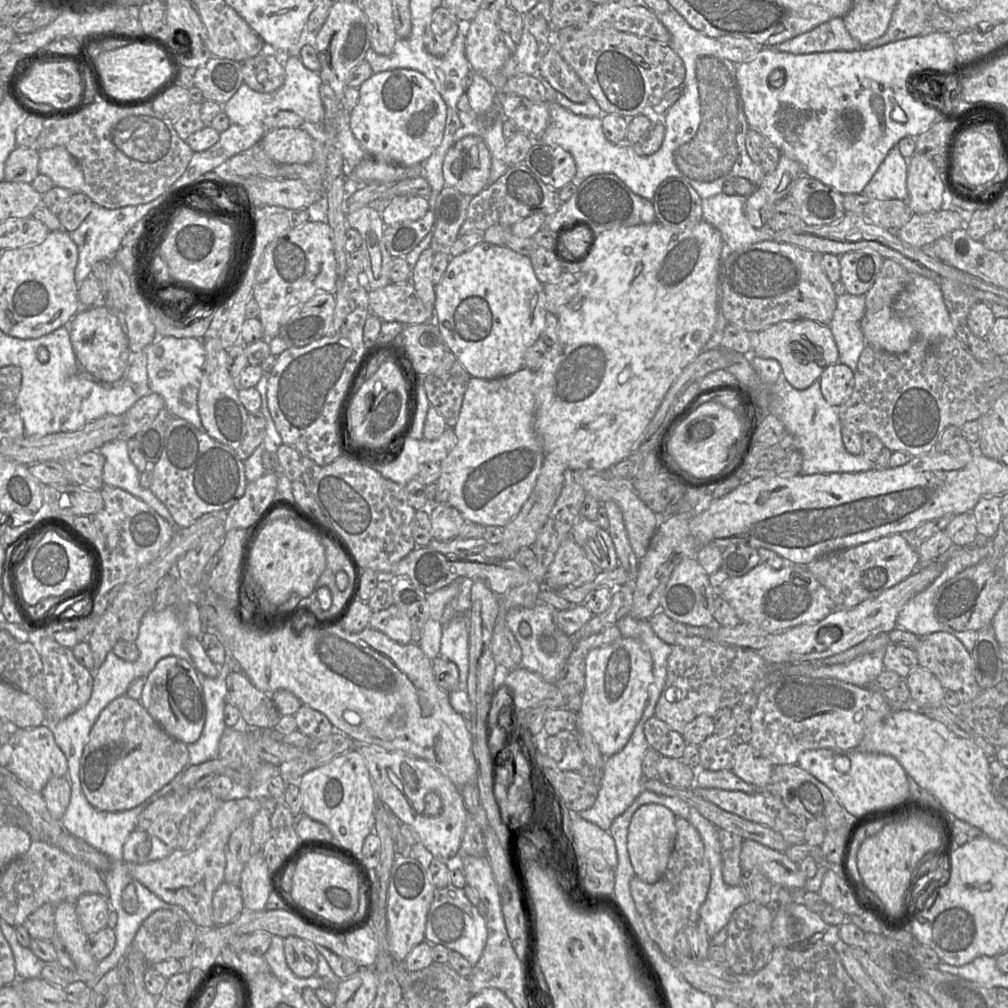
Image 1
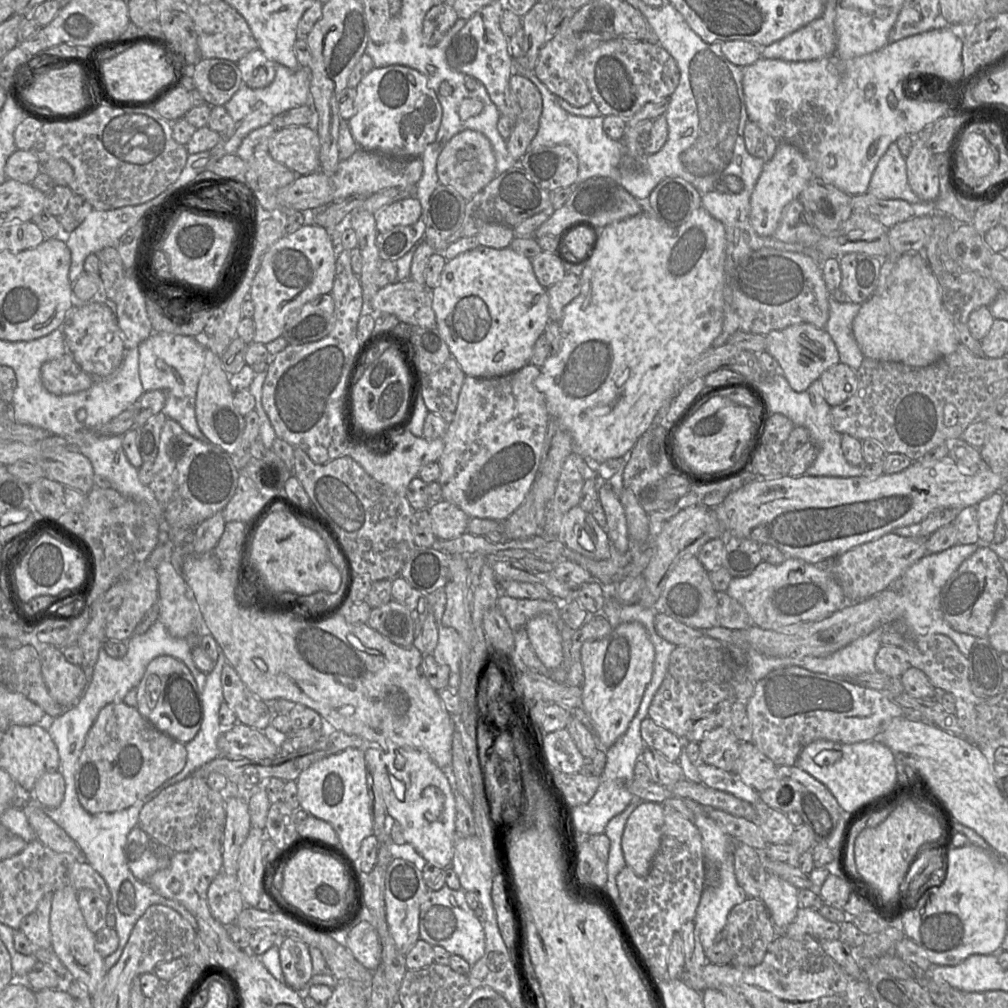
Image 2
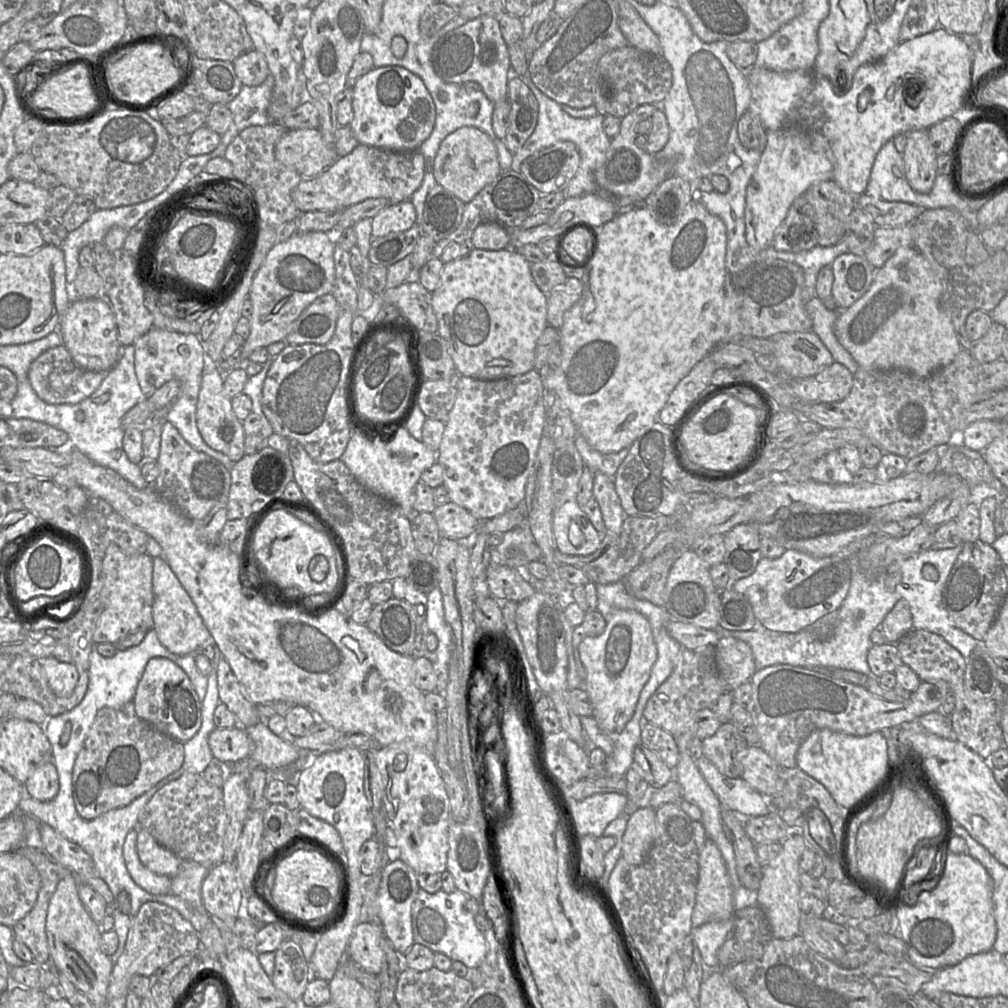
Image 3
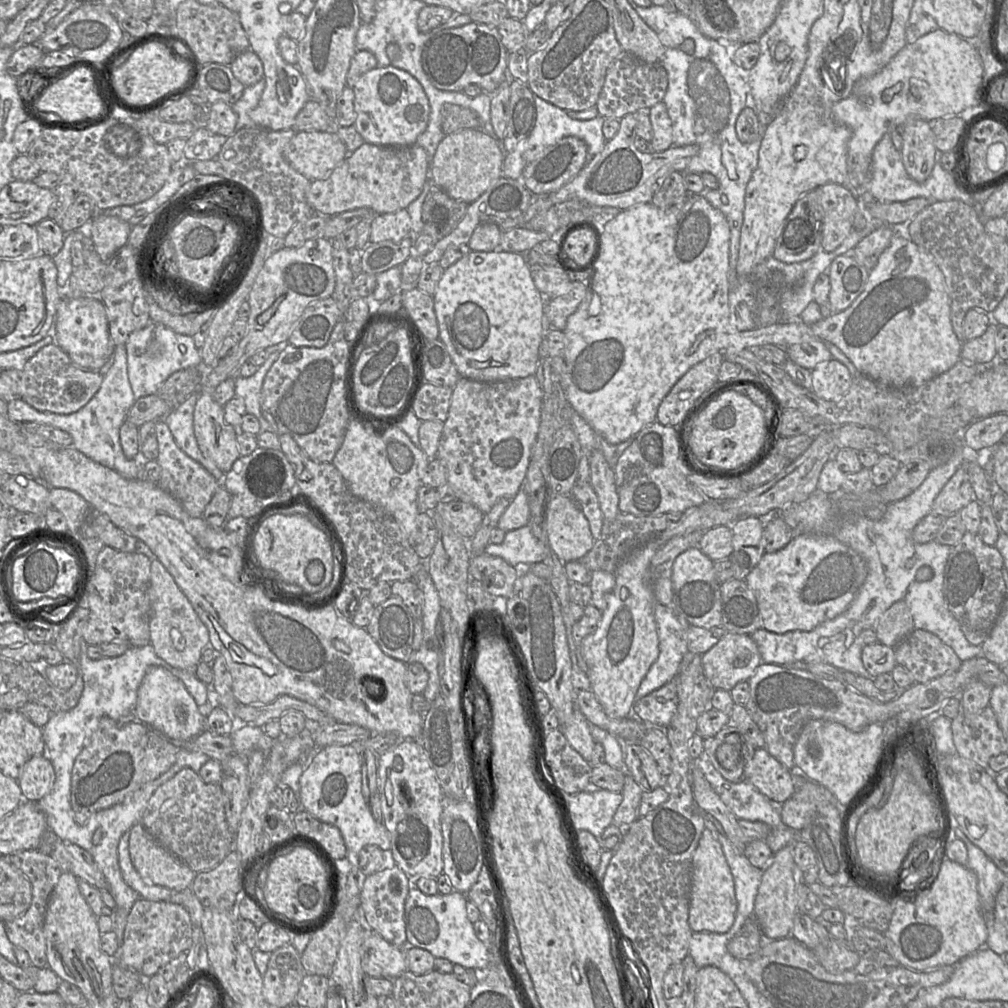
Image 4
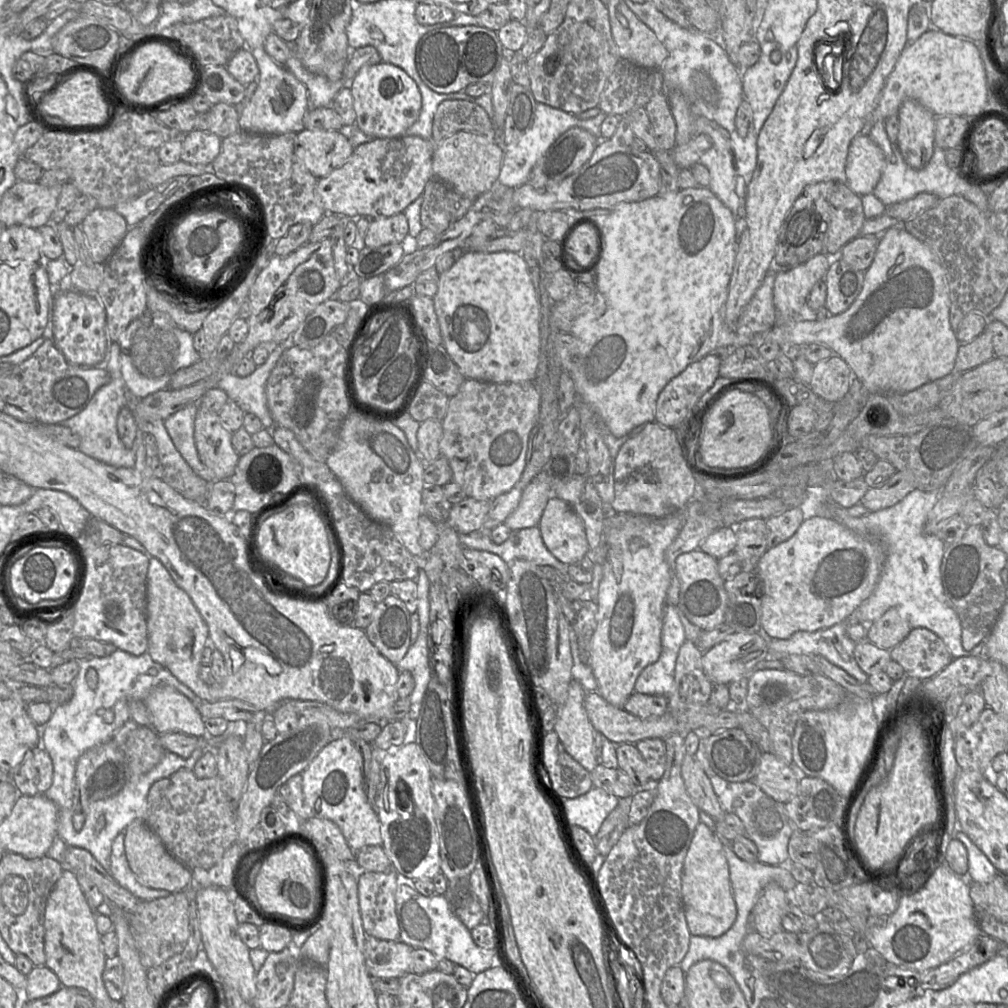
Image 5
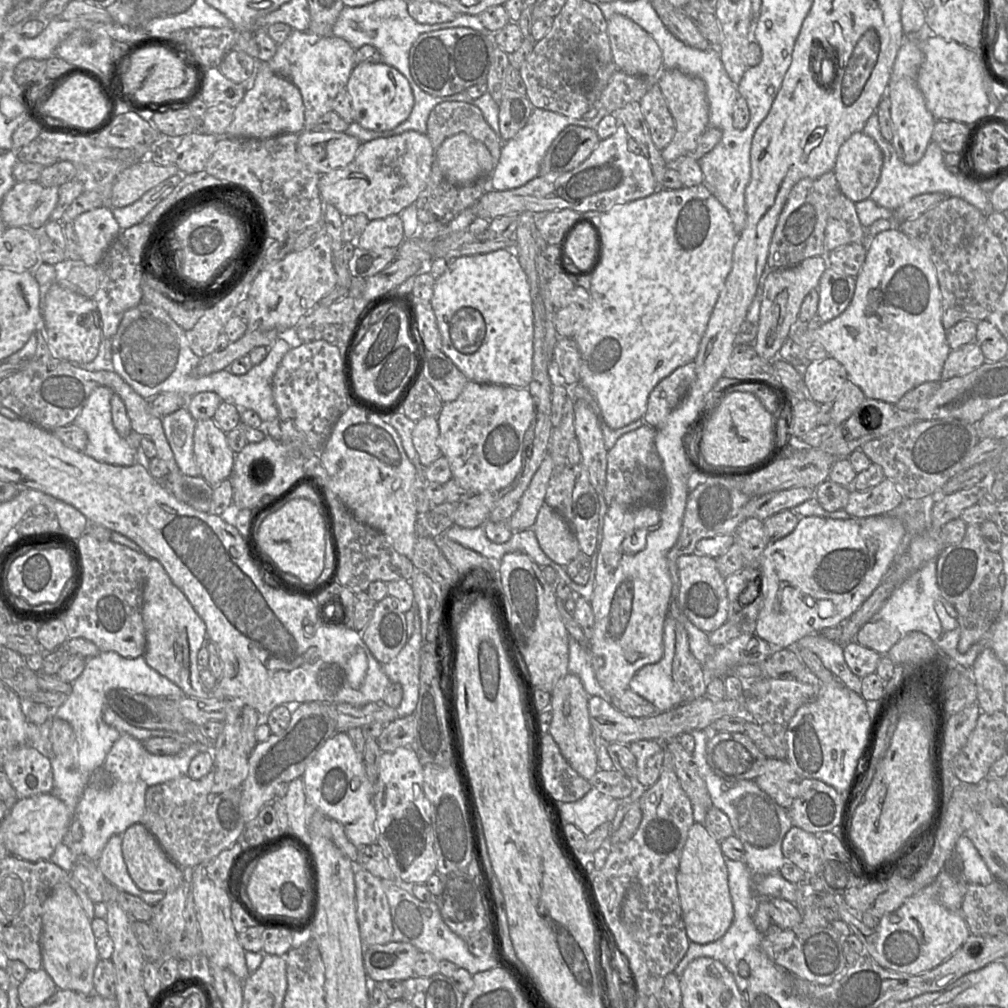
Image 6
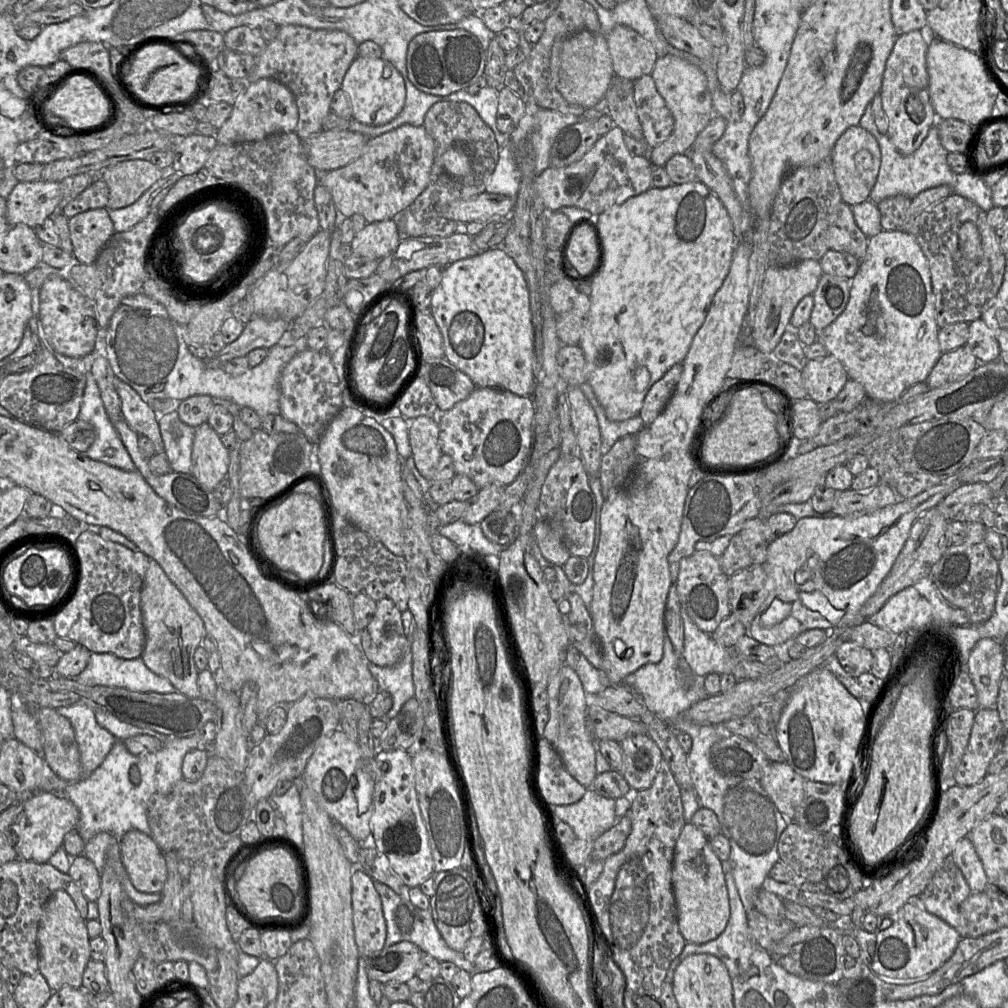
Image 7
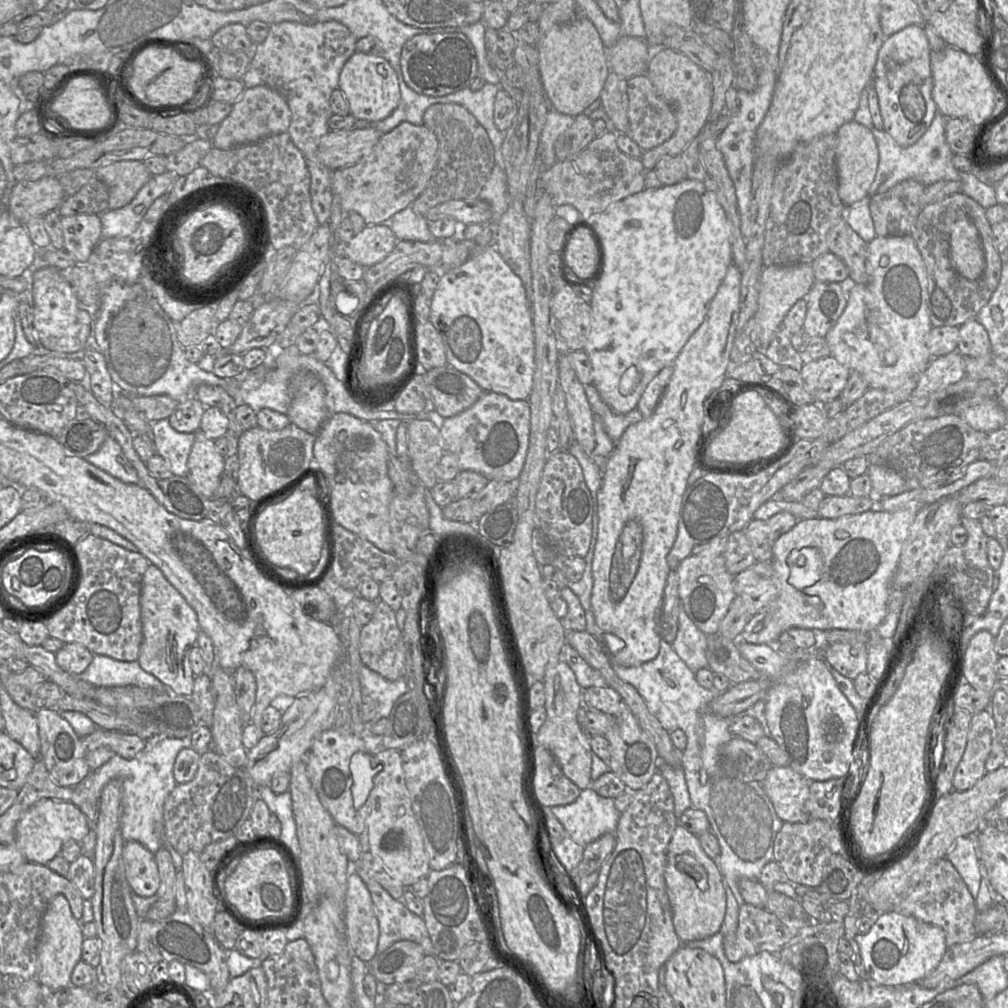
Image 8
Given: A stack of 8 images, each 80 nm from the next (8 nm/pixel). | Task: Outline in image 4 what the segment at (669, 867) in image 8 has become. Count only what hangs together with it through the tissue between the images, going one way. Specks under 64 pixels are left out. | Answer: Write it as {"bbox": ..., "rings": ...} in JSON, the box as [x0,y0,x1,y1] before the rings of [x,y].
{"bbox":[689,828,737,933],"rings":[[[705,828],[692,856],[689,927],[694,933],[726,933],[734,923],[736,911],[737,900],[730,868],[719,841]]]}

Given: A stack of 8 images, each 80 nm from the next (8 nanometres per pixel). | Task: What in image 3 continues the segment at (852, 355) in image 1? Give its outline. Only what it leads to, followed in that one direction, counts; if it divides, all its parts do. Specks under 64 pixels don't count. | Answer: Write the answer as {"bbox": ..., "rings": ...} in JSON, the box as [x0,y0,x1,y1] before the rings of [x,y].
{"bbox":[806,297,859,375],"rings":[[[818,297],[806,304],[806,312],[812,320],[811,330],[818,335],[833,356],[834,361],[843,364],[854,375],[859,365],[851,354],[839,343],[834,333],[834,324],[838,313],[828,310]]]}

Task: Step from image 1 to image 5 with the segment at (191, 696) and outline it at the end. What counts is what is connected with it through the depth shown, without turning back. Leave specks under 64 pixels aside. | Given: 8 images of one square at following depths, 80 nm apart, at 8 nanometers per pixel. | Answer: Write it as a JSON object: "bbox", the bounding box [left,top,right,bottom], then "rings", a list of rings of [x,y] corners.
{"bbox":[144,686,207,736],"rings":[[[170,686],[154,688],[144,704],[150,715],[150,726],[159,734],[183,733],[207,736],[204,719],[186,696]]]}

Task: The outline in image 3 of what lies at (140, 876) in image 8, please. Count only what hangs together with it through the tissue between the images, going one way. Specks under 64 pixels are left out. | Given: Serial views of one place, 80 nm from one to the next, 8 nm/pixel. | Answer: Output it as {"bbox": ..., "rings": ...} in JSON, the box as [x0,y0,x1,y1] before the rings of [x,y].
{"bbox":[136,827,182,877],"rings":[[[137,827],[136,850],[141,863],[155,874],[175,877],[182,861],[170,850],[159,844],[144,828]]]}

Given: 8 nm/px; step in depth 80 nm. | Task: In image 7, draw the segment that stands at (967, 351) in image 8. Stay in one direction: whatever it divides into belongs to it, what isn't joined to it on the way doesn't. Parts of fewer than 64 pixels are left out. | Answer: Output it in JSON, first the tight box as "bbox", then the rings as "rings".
{"bbox":[968,319,1000,363],"rings":[[[981,319],[969,323],[968,346],[979,363],[999,360],[1000,347],[993,331]]]}

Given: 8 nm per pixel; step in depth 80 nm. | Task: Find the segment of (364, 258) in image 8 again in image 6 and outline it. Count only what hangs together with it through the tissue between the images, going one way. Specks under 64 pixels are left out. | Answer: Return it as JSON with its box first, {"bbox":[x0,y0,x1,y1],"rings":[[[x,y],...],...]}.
{"bbox":[356,214,405,250],"rings":[[[399,214],[370,220],[362,234],[356,235],[356,248],[375,250],[398,248],[405,240],[403,222]]]}

